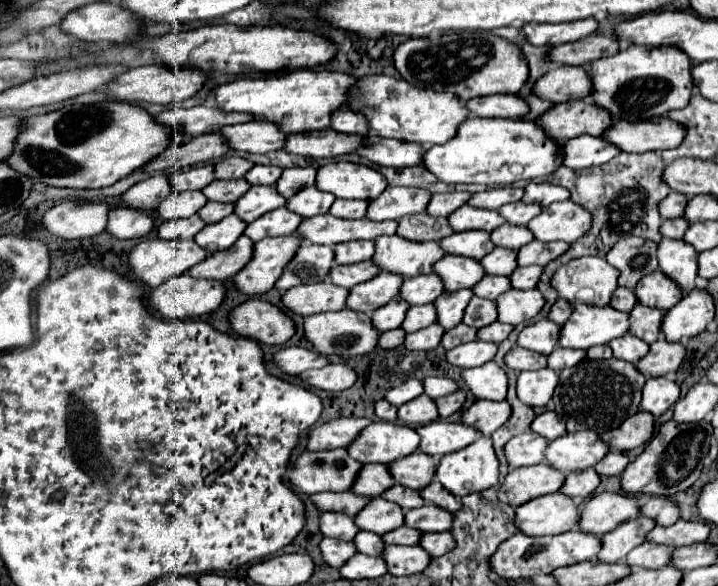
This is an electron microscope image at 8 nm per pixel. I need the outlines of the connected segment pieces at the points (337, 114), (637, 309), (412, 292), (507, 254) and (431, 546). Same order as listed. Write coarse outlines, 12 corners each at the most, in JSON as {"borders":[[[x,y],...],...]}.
{"borders":[[[347,109],[333,111],[331,129],[367,135],[365,117]],[[635,305],[629,333],[653,343],[663,311]],[[435,273],[405,279],[399,297],[433,303],[443,293]],[[495,247],[479,263],[489,275],[509,275],[517,253]],[[423,533],[419,547],[431,557],[449,553],[451,533]]]}

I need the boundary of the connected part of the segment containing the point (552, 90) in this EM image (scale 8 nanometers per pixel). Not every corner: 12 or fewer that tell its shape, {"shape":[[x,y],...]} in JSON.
{"shape":[[559,65],[535,81],[549,103],[589,97],[583,67]]}

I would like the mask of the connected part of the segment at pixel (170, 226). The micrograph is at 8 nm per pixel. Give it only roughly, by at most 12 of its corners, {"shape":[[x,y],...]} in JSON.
{"shape":[[199,215],[165,221],[157,237],[193,239],[205,227]]}

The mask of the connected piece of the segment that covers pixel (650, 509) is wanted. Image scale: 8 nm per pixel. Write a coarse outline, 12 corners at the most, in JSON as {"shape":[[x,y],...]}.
{"shape":[[665,497],[643,503],[641,515],[661,527],[679,519],[679,509]]}

